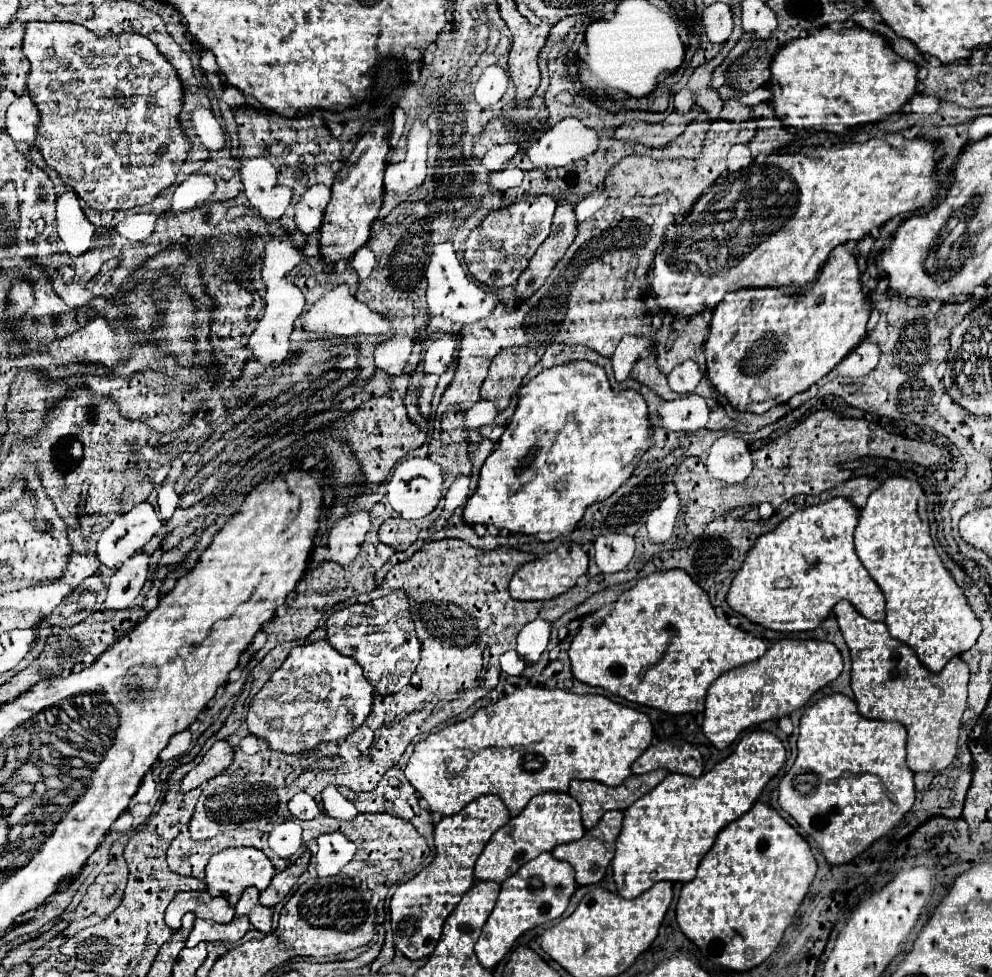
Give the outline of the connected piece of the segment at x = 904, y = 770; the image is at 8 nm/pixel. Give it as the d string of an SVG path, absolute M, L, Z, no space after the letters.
M833 693L829 697L819 699L815 705L807 707L801 715L801 725L799 725L799 741L797 741L797 759L793 763L793 767L785 773L785 777L779 781L779 805L785 813L789 813L801 827L805 833L809 833L821 853L827 857L829 863L833 865L841 865L841 863L849 863L851 859L855 859L861 851L865 851L873 841L877 841L879 837L883 837L893 825L899 823L899 819L911 809L913 801L915 801L915 785L913 785L913 771L907 767L905 763L905 739L907 739L907 731L905 727L901 727L901 723L897 721L881 721L881 719L867 719L857 711L857 705L851 697L843 695L843 693Z

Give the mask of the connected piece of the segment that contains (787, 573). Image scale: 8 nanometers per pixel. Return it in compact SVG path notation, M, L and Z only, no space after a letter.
M833 497L825 503L811 505L805 509L795 511L791 517L787 517L783 523L779 523L773 531L759 535L745 561L741 563L741 569L737 571L727 603L733 611L749 617L753 623L759 623L773 631L809 631L821 625L821 621L829 615L833 605L839 599L847 599L853 603L853 607L873 619L883 621L885 619L885 599L881 589L873 583L871 575L861 565L855 547L853 547L853 533L857 527L859 509L845 497Z

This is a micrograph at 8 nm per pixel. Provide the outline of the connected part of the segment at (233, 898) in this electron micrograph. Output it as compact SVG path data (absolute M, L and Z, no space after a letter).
M241 847L241 849L225 849L221 853L217 853L213 859L209 859L207 867L205 867L205 881L207 881L207 891L209 895L221 895L225 897L231 905L235 905L241 897L241 893L247 887L257 887L259 891L265 891L275 875L275 867L269 861L269 857L255 847Z

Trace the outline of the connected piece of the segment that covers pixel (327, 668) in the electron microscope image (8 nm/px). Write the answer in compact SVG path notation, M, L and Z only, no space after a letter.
M327 641L293 647L283 665L253 697L247 729L263 739L271 751L301 753L323 741L337 741L353 733L369 717L375 689L365 681L355 659L337 653Z

